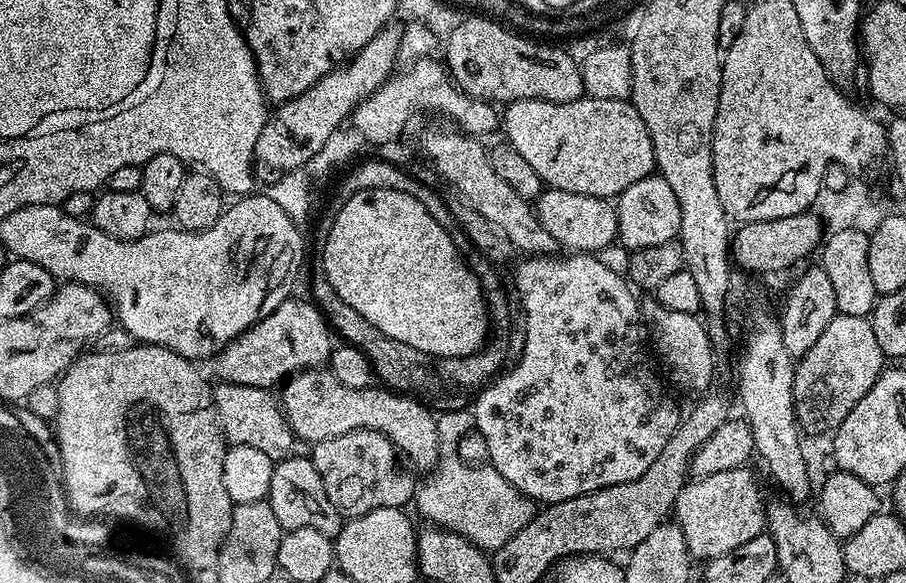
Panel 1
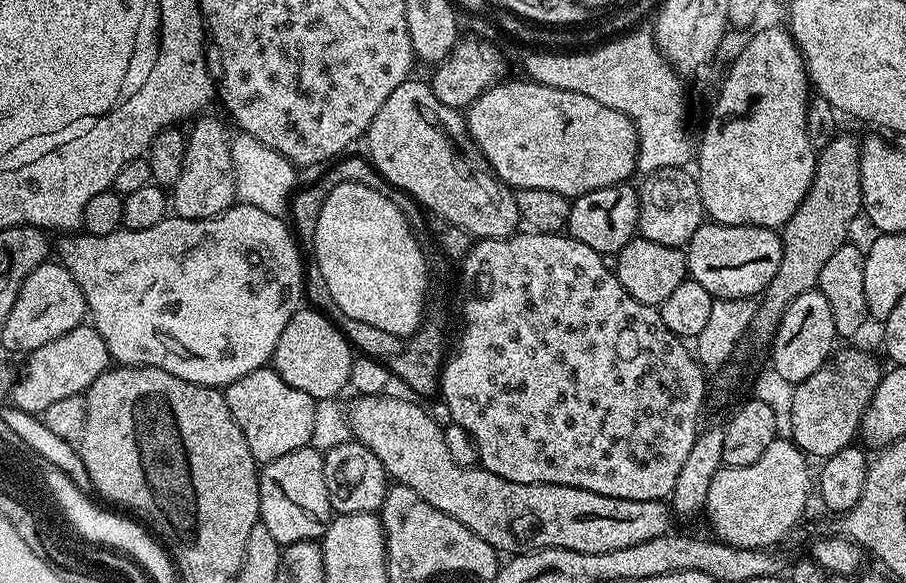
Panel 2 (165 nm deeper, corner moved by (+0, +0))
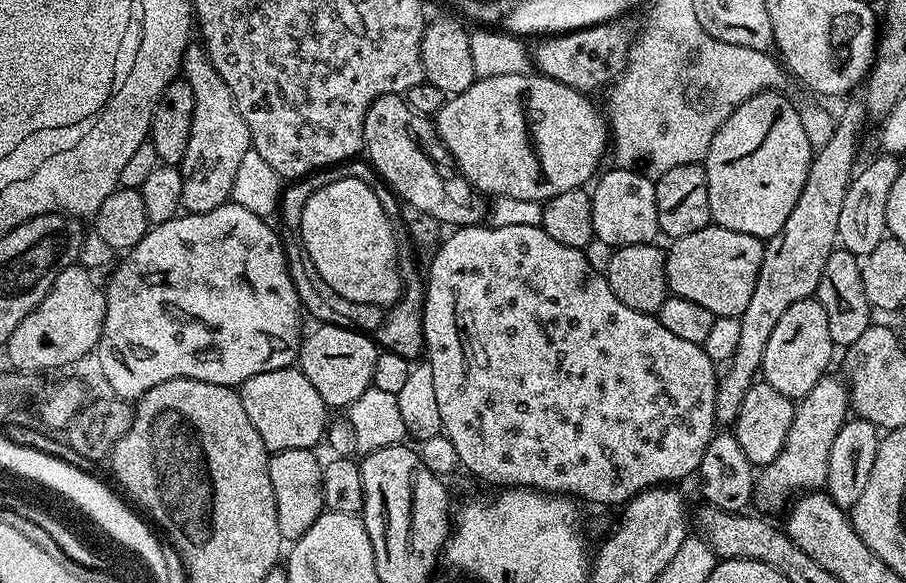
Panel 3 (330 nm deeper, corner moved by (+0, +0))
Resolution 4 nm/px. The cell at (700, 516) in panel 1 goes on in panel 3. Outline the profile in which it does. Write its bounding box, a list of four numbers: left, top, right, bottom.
[754,374,850,513]

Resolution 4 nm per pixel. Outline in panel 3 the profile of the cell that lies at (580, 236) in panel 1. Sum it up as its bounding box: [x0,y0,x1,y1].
[590,166,661,250]

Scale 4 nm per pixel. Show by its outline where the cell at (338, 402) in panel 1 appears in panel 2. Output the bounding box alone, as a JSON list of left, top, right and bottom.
[347,394,674,554]

